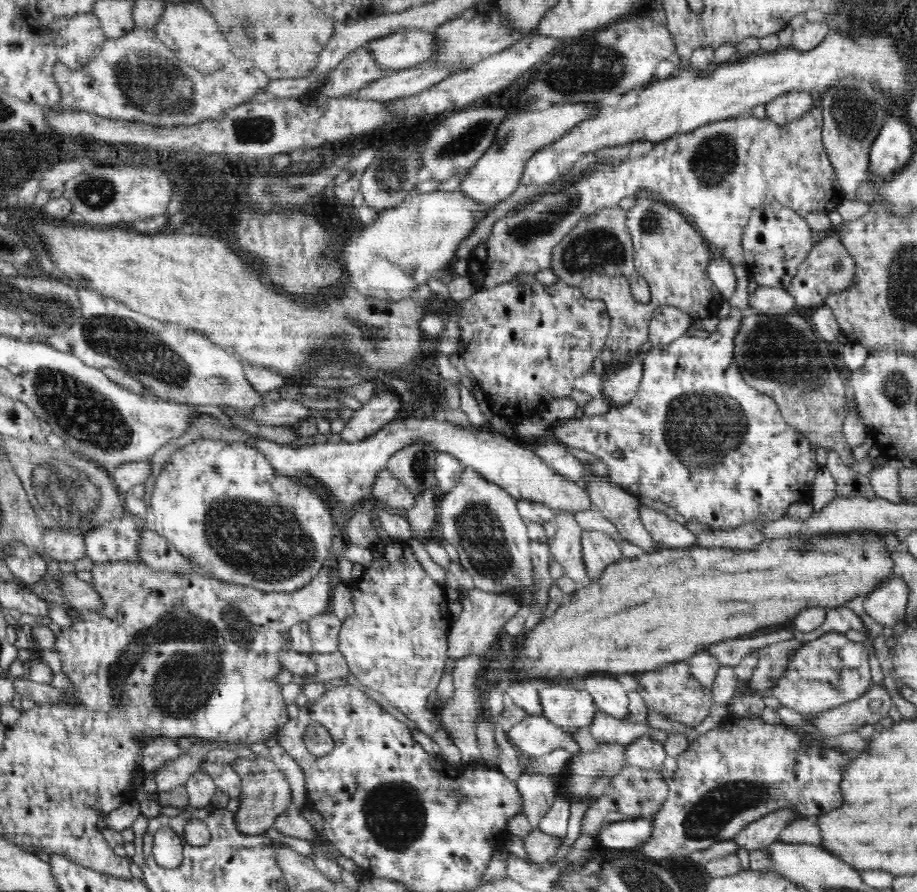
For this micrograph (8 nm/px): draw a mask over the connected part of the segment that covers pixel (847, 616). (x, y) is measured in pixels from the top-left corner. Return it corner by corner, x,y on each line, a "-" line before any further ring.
829,610
826,612
826,621
824,621
816,630
812,632
800,632
796,631
793,634
793,638
797,641
811,641
818,638
826,632
834,631
836,633
845,634
848,630
856,630
860,634
863,634
866,638
865,642
870,647
870,638
868,638
868,631
866,628
861,627
861,620
858,615
848,610

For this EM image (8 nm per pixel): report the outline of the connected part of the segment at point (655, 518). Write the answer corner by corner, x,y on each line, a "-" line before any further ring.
641,506
640,521
660,548
686,549
697,546
697,534
689,532
686,526
662,512

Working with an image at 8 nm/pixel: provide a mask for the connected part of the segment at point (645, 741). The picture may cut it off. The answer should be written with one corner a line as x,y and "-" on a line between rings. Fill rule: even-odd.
646,736
637,738
624,747
624,765
636,766
642,770
662,770
666,759
665,748
662,743

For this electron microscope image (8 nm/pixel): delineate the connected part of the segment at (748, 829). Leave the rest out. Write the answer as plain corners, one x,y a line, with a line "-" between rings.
782,808
776,812
770,812
752,824
745,826
734,838
737,848
744,848
748,852
752,850
766,849
766,846
776,842
782,830
793,820
797,820
797,812
789,808

